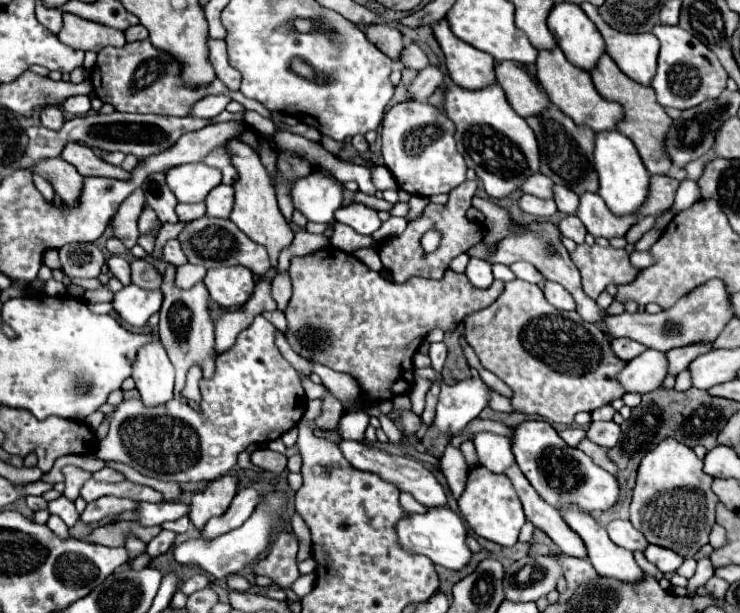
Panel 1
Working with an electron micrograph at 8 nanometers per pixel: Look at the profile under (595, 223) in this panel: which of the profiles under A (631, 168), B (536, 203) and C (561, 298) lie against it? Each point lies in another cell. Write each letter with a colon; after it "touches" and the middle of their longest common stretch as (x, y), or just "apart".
A: touches (610, 209)
B: apart
C: apart

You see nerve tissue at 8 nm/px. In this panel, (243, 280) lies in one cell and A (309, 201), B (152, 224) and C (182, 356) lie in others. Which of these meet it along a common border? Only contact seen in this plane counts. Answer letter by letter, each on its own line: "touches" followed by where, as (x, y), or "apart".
A: apart
B: apart
C: touches (208, 292)

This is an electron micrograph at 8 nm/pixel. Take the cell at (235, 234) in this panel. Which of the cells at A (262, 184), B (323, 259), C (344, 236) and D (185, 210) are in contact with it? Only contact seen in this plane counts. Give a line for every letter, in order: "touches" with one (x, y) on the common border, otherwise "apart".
A: touches (252, 240)
B: apart
C: apart
D: touches (196, 219)

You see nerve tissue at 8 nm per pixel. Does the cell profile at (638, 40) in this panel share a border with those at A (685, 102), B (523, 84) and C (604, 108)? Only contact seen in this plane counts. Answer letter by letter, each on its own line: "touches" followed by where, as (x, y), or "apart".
A: touches (657, 55)
B: apart
C: apart

